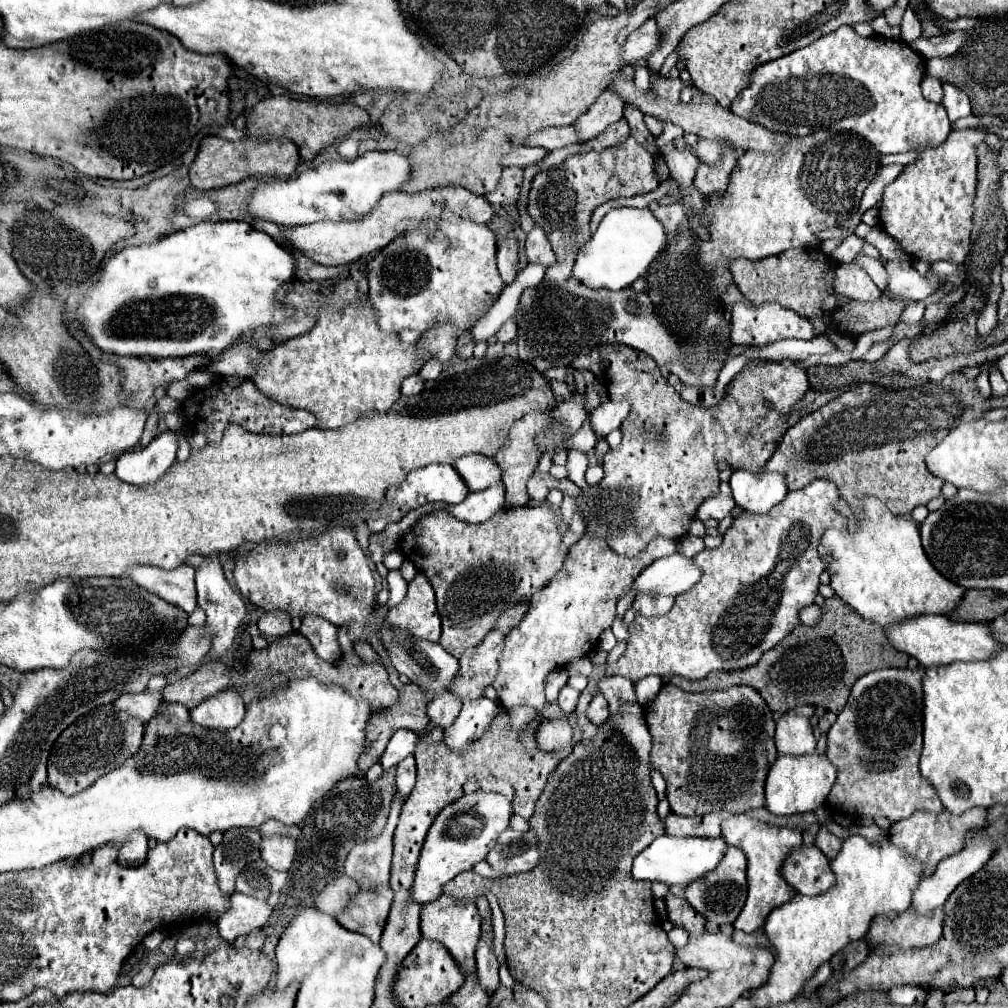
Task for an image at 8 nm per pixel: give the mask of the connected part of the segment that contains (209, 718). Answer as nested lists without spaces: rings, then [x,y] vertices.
[[[226,689],[190,711],[192,723],[208,729],[230,729],[244,719],[246,707],[236,689]]]

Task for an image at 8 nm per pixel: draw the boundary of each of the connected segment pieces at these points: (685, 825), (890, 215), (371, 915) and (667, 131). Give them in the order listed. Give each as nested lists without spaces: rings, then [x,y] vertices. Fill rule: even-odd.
[[[670,813],[662,819],[666,833],[674,837],[720,837],[722,813],[708,813],[702,817],[682,817]]]
[[[982,127],[950,131],[944,143],[920,149],[918,159],[906,165],[904,171],[884,187],[880,223],[914,259],[928,263],[950,259],[958,265],[966,259],[970,251],[972,201],[976,191],[976,147],[984,143],[984,139],[986,129]]]
[[[380,887],[380,891],[360,891],[350,903],[348,909],[338,917],[338,923],[348,931],[370,937],[374,943],[380,941],[388,913],[392,905],[392,889]]]
[[[661,122],[664,126],[664,132],[656,138],[656,146],[658,147],[659,151],[660,148],[673,141],[678,135],[683,134],[683,130],[679,126],[671,122]]]

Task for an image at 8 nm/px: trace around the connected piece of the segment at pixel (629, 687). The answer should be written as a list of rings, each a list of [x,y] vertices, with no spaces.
[[[610,675],[610,677],[602,677],[598,681],[598,689],[602,691],[604,697],[608,697],[610,703],[610,713],[616,711],[620,701],[636,701],[634,695],[634,683],[620,677],[620,675]]]

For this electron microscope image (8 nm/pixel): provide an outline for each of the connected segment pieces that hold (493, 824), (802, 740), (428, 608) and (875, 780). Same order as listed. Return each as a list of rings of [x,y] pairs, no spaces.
[[[484,791],[464,795],[458,801],[444,807],[426,835],[422,857],[416,867],[412,901],[416,903],[436,901],[442,893],[442,887],[448,881],[452,881],[462,871],[470,871],[474,863],[482,861],[486,853],[492,849],[492,845],[496,845],[496,837],[508,827],[510,813],[512,805],[504,795]]]
[[[786,713],[780,717],[776,723],[774,741],[778,755],[808,755],[816,749],[810,721],[796,713]]]
[[[418,573],[408,585],[404,601],[386,613],[386,623],[400,627],[404,633],[424,637],[426,641],[440,639],[440,615],[436,609],[434,589],[424,573]]]
[[[924,667],[910,669],[876,669],[860,677],[852,691],[844,709],[838,713],[838,719],[826,733],[826,757],[838,771],[836,783],[828,795],[828,805],[846,813],[852,819],[860,817],[888,817],[890,821],[900,821],[910,817],[916,811],[940,813],[944,809],[936,789],[928,779],[920,775],[918,759],[922,751],[922,709],[924,709],[924,693],[922,693],[922,675]]]

